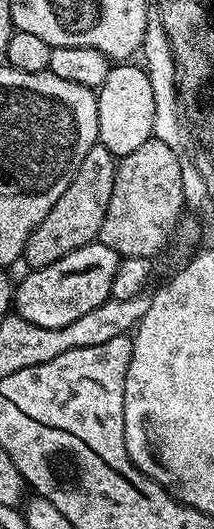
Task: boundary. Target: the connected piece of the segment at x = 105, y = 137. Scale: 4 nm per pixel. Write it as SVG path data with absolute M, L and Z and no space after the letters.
M124 61L109 66L106 81L98 89L98 142L117 157L134 153L142 141L153 138L156 102L154 89L150 86L150 77L143 66L135 62Z

